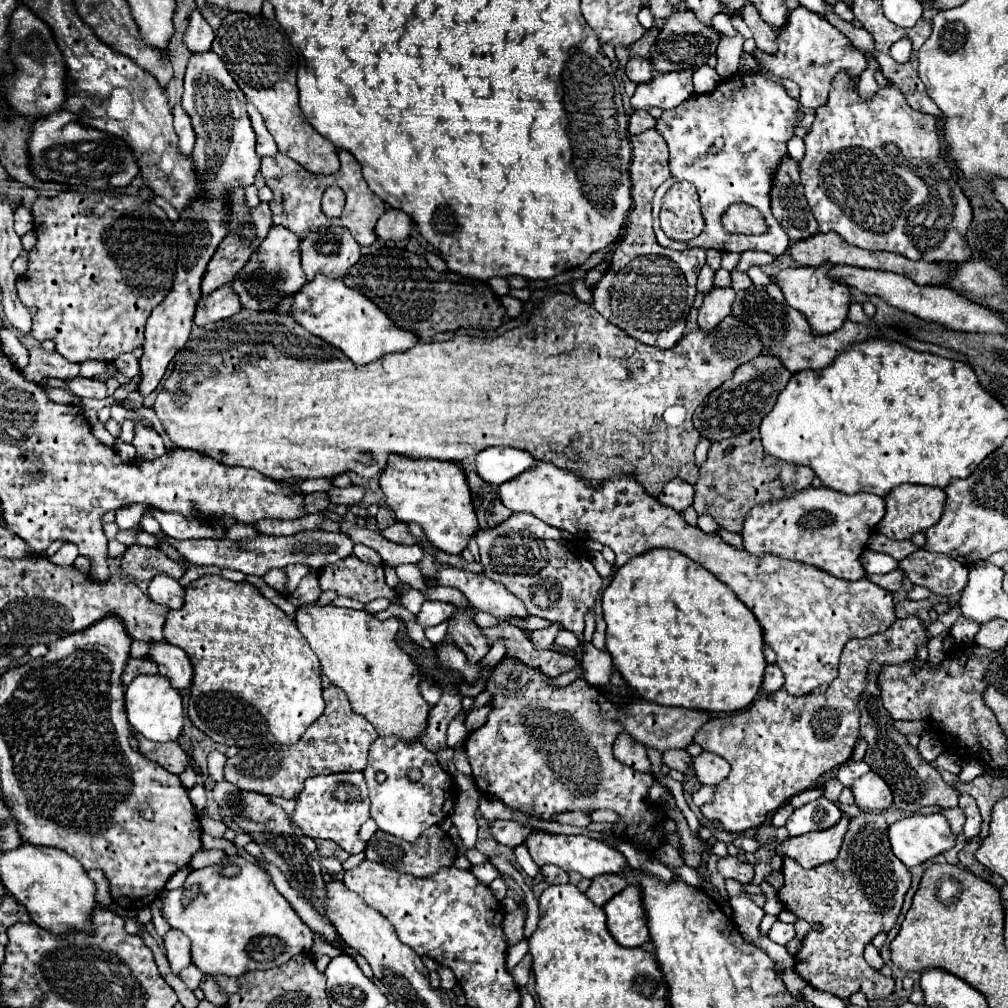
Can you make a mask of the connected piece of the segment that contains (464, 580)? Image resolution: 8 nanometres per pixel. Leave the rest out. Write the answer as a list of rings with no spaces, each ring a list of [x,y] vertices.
[[[444,566],[438,574],[438,584],[458,588],[476,610],[490,612],[500,620],[506,616],[528,616],[524,604],[514,594],[486,576],[476,576],[466,570]]]

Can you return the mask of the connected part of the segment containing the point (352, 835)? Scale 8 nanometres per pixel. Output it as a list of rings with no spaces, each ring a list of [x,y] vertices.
[[[362,772],[350,774],[326,774],[312,776],[304,782],[304,790],[296,798],[292,822],[310,838],[334,840],[340,848],[350,854],[364,852],[366,842],[358,838],[360,826],[370,818],[370,800]]]

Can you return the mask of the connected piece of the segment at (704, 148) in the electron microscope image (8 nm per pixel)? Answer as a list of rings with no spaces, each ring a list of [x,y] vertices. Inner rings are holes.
[[[736,74],[730,80],[718,84],[710,94],[692,94],[684,104],[666,110],[656,120],[656,130],[664,136],[670,148],[672,176],[666,180],[654,196],[654,234],[666,248],[716,248],[716,250],[762,250],[772,256],[782,256],[790,244],[788,234],[770,212],[770,186],[772,174],[780,160],[786,156],[786,142],[794,136],[794,112],[798,100],[786,94],[786,90],[762,74]],[[676,182],[692,182],[698,188],[704,220],[708,222],[702,234],[690,242],[670,240],[658,224],[658,212],[666,190]],[[734,202],[752,204],[766,218],[768,230],[764,234],[743,235],[726,232],[721,225],[720,214]]]

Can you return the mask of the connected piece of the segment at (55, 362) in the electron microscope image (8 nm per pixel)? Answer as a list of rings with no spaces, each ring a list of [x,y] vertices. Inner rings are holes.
[[[42,348],[30,350],[30,364],[22,370],[22,376],[28,382],[40,382],[44,376],[54,376],[54,378],[74,378],[78,376],[80,366],[74,362],[64,360],[58,352],[46,352]]]

